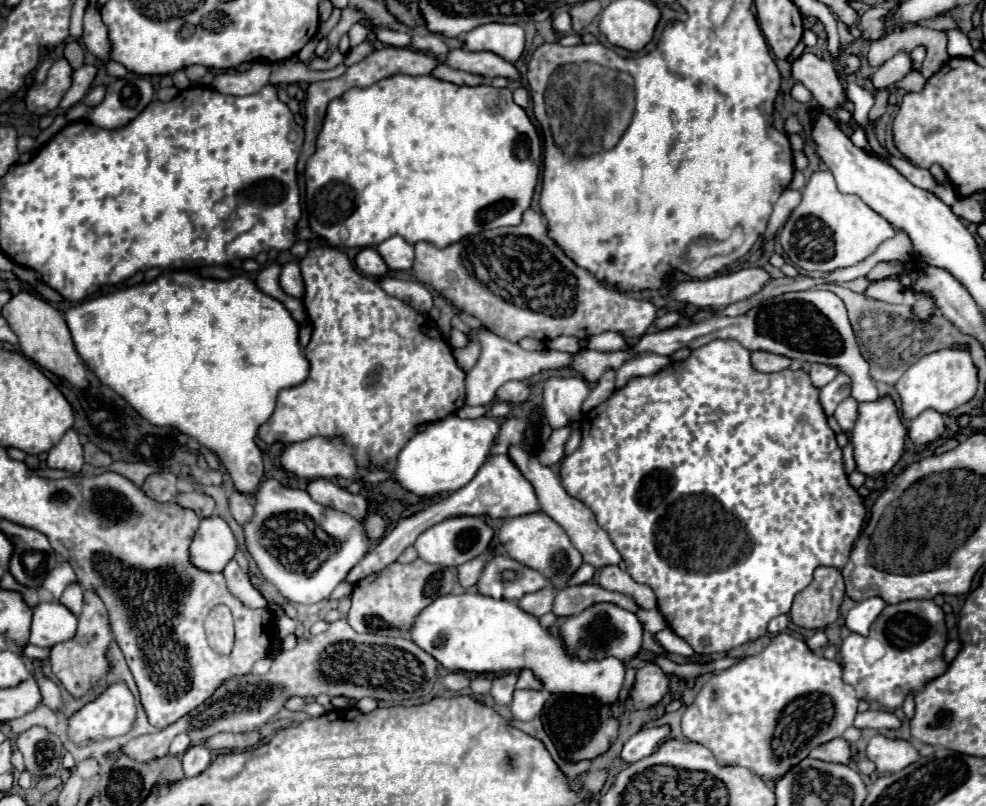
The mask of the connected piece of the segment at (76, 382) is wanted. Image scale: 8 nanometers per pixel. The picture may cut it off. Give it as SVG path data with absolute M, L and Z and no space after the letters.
M19 292L3 306L3 318L9 322L11 330L17 334L19 350L29 360L33 360L41 368L45 368L45 370L49 370L65 380L69 380L77 388L89 386L87 366L75 350L75 344L71 340L71 334L69 334L69 328L67 328L63 316L53 306L49 306L45 300L39 300L33 294Z

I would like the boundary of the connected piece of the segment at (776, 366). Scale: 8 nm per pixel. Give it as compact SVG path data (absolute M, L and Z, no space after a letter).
M753 352L751 364L755 370L769 374L769 372L781 372L781 370L789 368L791 360L787 360L785 356L771 356L769 352Z

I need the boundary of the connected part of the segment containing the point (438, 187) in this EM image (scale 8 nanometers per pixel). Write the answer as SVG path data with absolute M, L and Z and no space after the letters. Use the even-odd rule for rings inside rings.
M389 76L371 88L351 88L339 100L329 104L323 128L317 136L317 146L305 168L305 208L307 218L317 236L327 244L339 248L375 248L391 236L401 236L409 244L429 242L437 248L459 242L469 234L479 234L483 230L493 230L501 226L521 224L523 212L529 208L533 190L539 178L541 164L541 140L537 128L531 124L527 112L513 102L509 88L495 88L489 84L481 86L457 86L435 76Z

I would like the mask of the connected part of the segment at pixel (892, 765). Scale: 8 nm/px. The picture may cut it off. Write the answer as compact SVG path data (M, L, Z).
M881 734L873 736L865 748L867 760L871 760L881 774L891 774L903 770L907 764L913 764L919 754L905 740L889 740Z

